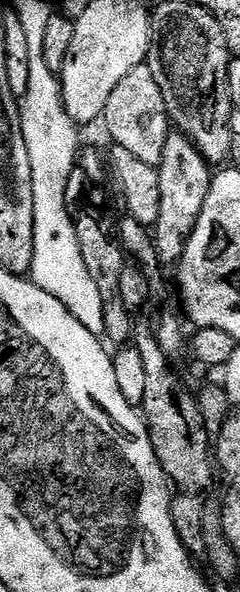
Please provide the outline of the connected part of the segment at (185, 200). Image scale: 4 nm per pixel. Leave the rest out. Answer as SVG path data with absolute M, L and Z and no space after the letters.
M176 131L170 132L163 147L163 159L157 166L157 174L161 196L159 219L157 224L152 226L151 236L153 246L157 249L158 261L162 266L173 267L181 260L187 247L187 239L191 239L191 231L195 231L195 223L199 223L199 211L203 211L203 203L207 203L214 174L197 146Z

